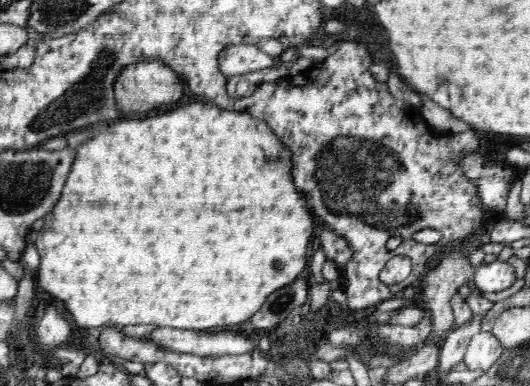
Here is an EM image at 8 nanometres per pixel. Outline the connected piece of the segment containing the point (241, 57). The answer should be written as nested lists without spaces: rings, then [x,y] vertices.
[[[228,45],[218,55],[218,68],[224,76],[246,75],[275,65],[277,57],[264,53],[257,45]]]

